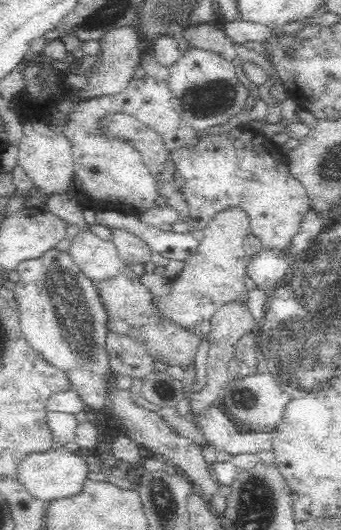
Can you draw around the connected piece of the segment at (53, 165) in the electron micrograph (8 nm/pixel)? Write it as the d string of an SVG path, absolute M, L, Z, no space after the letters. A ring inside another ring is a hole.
M29 119L22 123L24 135L18 147L18 166L27 175L30 181L35 183L47 194L67 193L67 188L72 180L73 156L69 141L51 129L46 120Z

